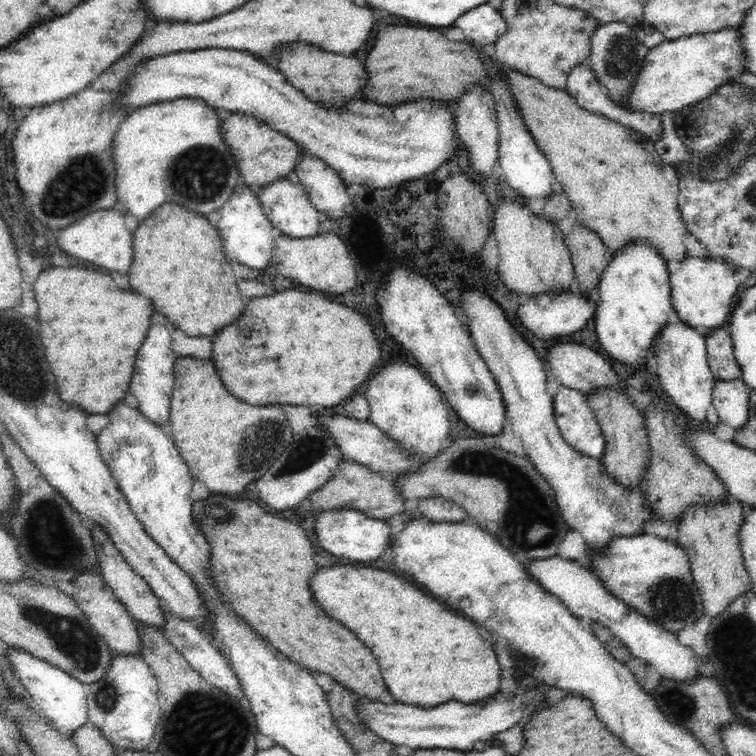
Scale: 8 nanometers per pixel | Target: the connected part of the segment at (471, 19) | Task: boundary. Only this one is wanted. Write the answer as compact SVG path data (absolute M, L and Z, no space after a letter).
M487 2L460 14L453 26L464 32L467 43L477 46L496 44L496 40L507 29L503 14Z

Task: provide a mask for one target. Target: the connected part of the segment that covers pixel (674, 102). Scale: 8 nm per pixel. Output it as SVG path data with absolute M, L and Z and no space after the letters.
M739 27L665 40L649 49L644 57L638 76L627 94L625 110L629 113L651 112L655 116L662 112L673 114L704 100L717 88L728 84L728 78L738 77L745 71Z

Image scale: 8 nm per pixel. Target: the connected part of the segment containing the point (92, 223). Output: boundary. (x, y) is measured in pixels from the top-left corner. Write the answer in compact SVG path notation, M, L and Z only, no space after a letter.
M98 210L92 212L80 220L76 220L72 226L56 232L56 242L70 256L76 256L80 260L90 262L110 270L110 272L120 272L126 274L132 265L132 232L126 228L124 216L118 214L116 210Z

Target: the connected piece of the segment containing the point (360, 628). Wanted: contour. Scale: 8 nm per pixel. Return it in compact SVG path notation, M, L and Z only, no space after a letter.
M356 564L320 568L312 578L312 592L327 616L351 630L376 657L385 686L397 702L436 707L456 700L466 705L486 703L500 691L500 666L495 646L478 632L480 626L457 611L448 610L438 600L426 596L420 588L404 578L376 568Z

